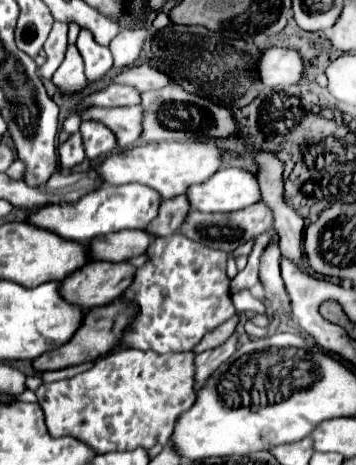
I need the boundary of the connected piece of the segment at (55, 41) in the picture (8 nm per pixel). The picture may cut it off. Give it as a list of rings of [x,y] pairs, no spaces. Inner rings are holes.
[[[54,22],[54,28],[44,44],[46,62],[40,66],[40,78],[52,78],[52,74],[64,60],[66,46],[68,46],[68,24]]]

